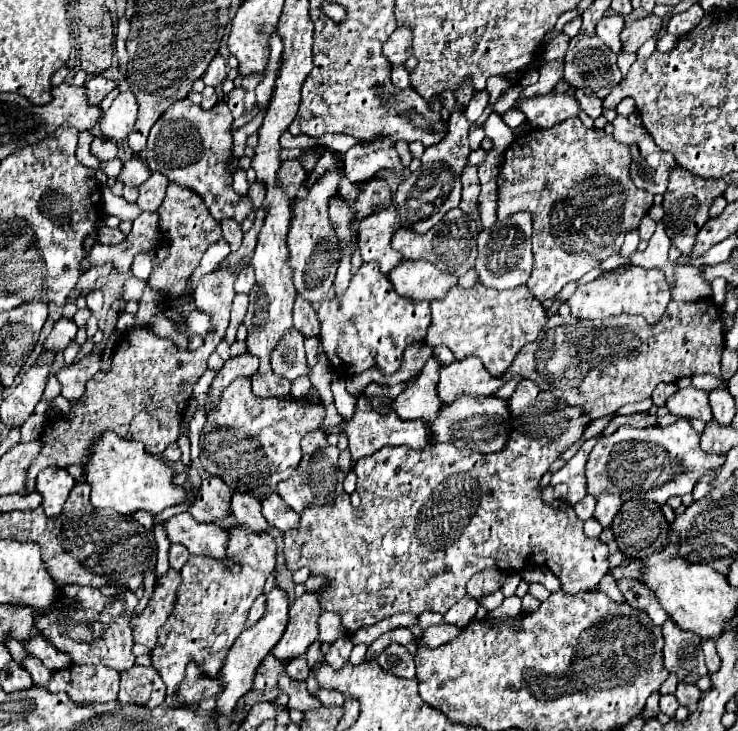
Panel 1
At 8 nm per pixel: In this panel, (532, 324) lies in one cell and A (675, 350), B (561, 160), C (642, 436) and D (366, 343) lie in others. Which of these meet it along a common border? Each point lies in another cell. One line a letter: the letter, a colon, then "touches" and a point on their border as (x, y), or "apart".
A: touches (525, 345)
B: touches (531, 293)
C: apart
D: touches (430, 322)

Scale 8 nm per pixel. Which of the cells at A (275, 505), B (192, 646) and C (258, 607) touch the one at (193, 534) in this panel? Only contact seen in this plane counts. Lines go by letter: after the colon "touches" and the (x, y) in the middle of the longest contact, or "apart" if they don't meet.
A: apart
B: touches (228, 556)
C: apart

